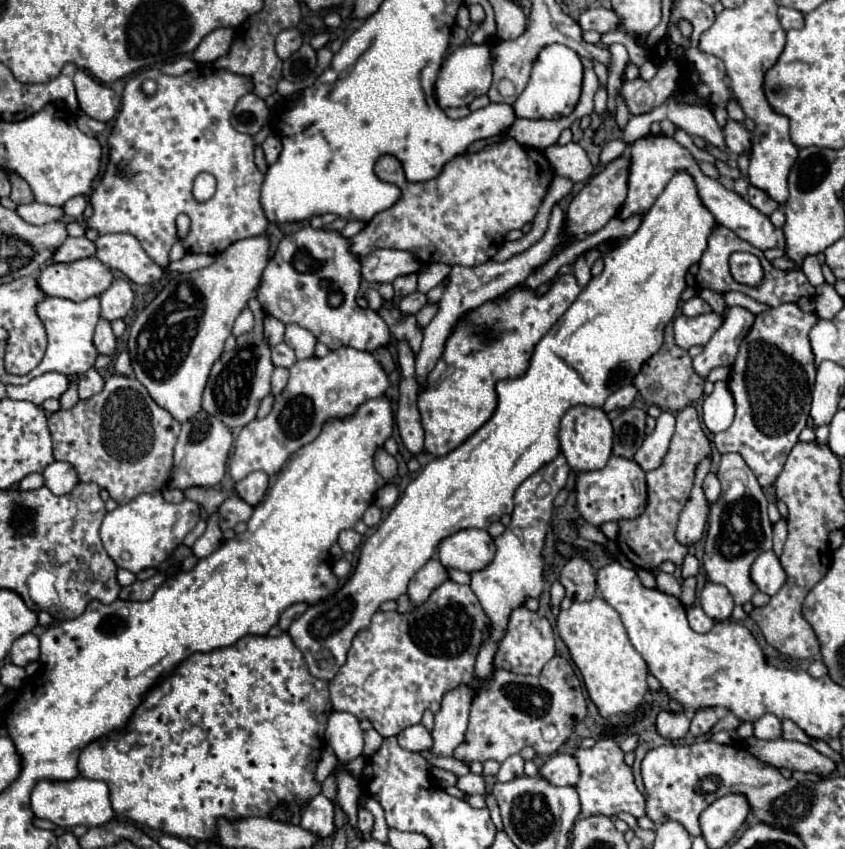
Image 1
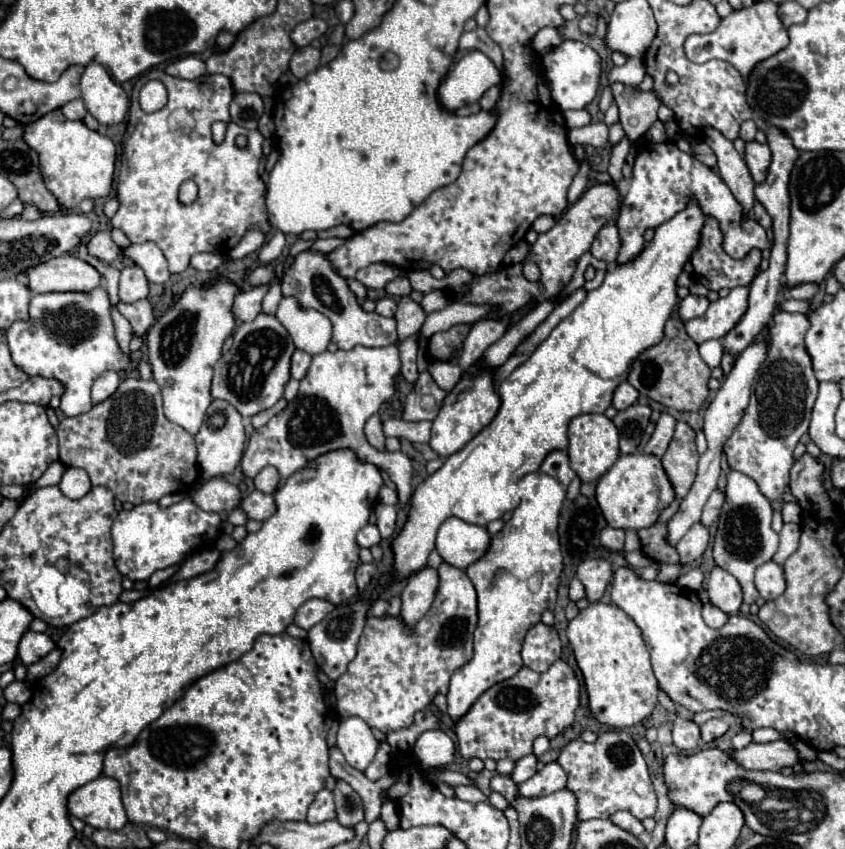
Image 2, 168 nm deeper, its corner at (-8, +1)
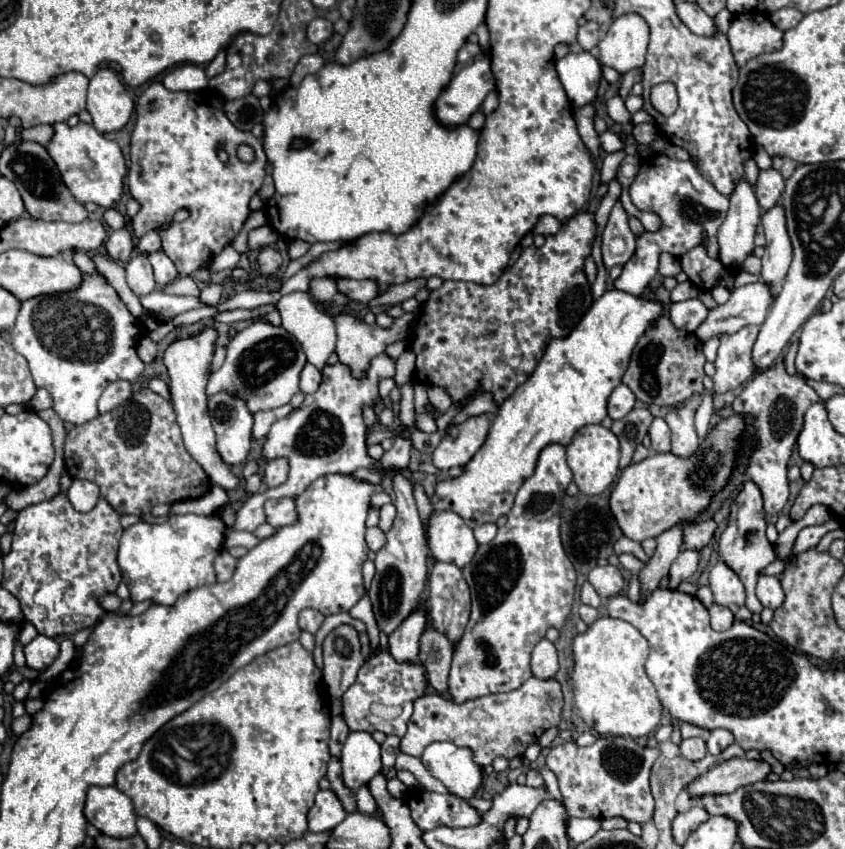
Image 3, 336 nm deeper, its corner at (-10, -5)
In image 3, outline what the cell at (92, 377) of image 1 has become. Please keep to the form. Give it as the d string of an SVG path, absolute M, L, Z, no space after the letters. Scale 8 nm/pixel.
M112 381L98 399L98 411L106 413L116 405L124 403L132 395L132 385L128 381Z

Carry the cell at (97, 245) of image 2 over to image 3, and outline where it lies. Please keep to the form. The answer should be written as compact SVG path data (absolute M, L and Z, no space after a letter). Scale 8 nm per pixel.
M118 229L106 239L104 249L106 249L106 255L110 259L126 263L134 251L134 237L128 229Z

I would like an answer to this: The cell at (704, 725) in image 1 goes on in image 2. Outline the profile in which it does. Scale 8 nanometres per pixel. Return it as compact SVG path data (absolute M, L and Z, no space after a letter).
M710 719L700 727L700 731L702 731L702 741L712 743L714 739L722 737L728 731L728 723L724 719Z

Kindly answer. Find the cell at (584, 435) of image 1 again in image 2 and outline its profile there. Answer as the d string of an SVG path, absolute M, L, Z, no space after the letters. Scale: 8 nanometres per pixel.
M578 415L570 421L568 429L570 445L568 445L568 457L570 457L570 467L576 471L576 475L584 481L598 481L620 457L618 449L618 429L606 415Z

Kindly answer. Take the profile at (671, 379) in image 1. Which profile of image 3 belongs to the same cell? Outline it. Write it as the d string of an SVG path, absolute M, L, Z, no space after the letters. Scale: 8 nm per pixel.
M664 313L656 325L646 331L630 359L630 365L622 377L622 383L632 389L638 401L650 405L666 405L676 407L690 399L692 395L702 395L702 379L704 379L704 363L706 357L702 353L702 343L696 339L694 333L680 331L672 325L668 319L668 313Z

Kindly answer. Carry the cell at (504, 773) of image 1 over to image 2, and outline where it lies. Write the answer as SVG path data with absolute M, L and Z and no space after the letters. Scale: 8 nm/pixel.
M526 755L516 763L516 769L512 773L512 779L516 783L522 783L526 779L530 779L536 773L536 755Z

